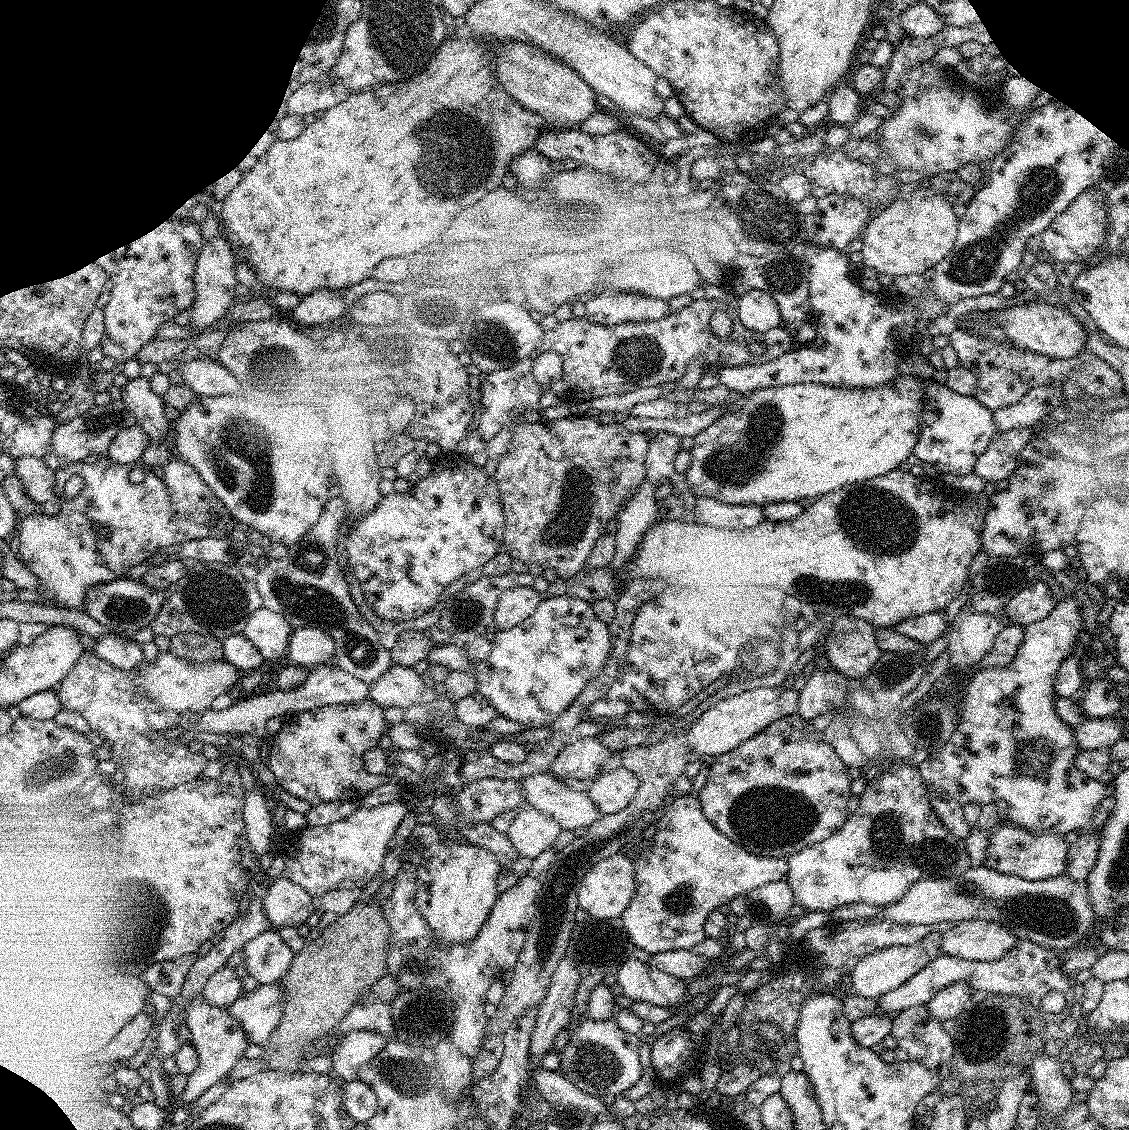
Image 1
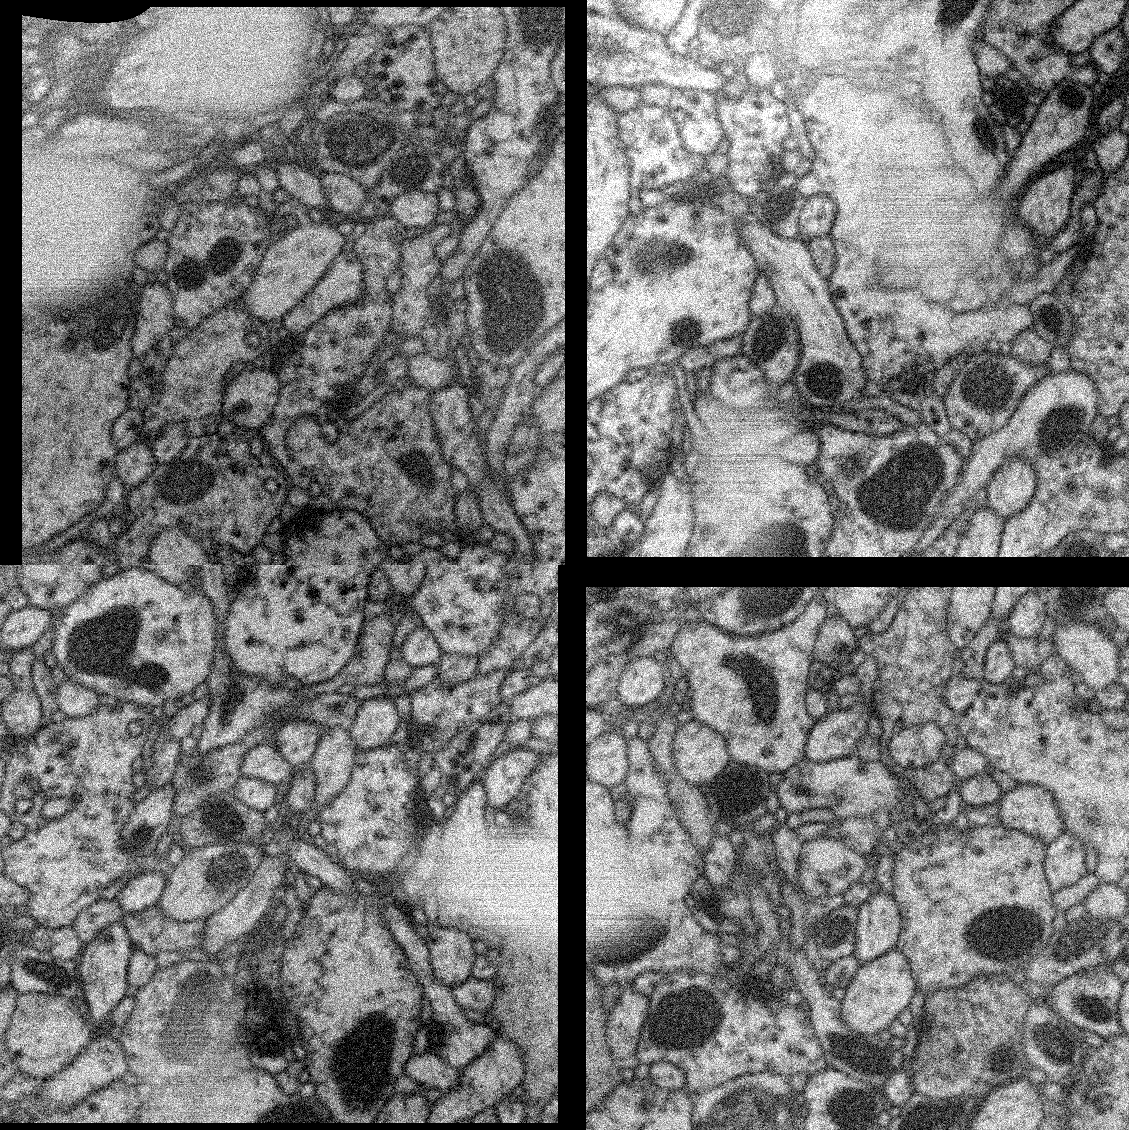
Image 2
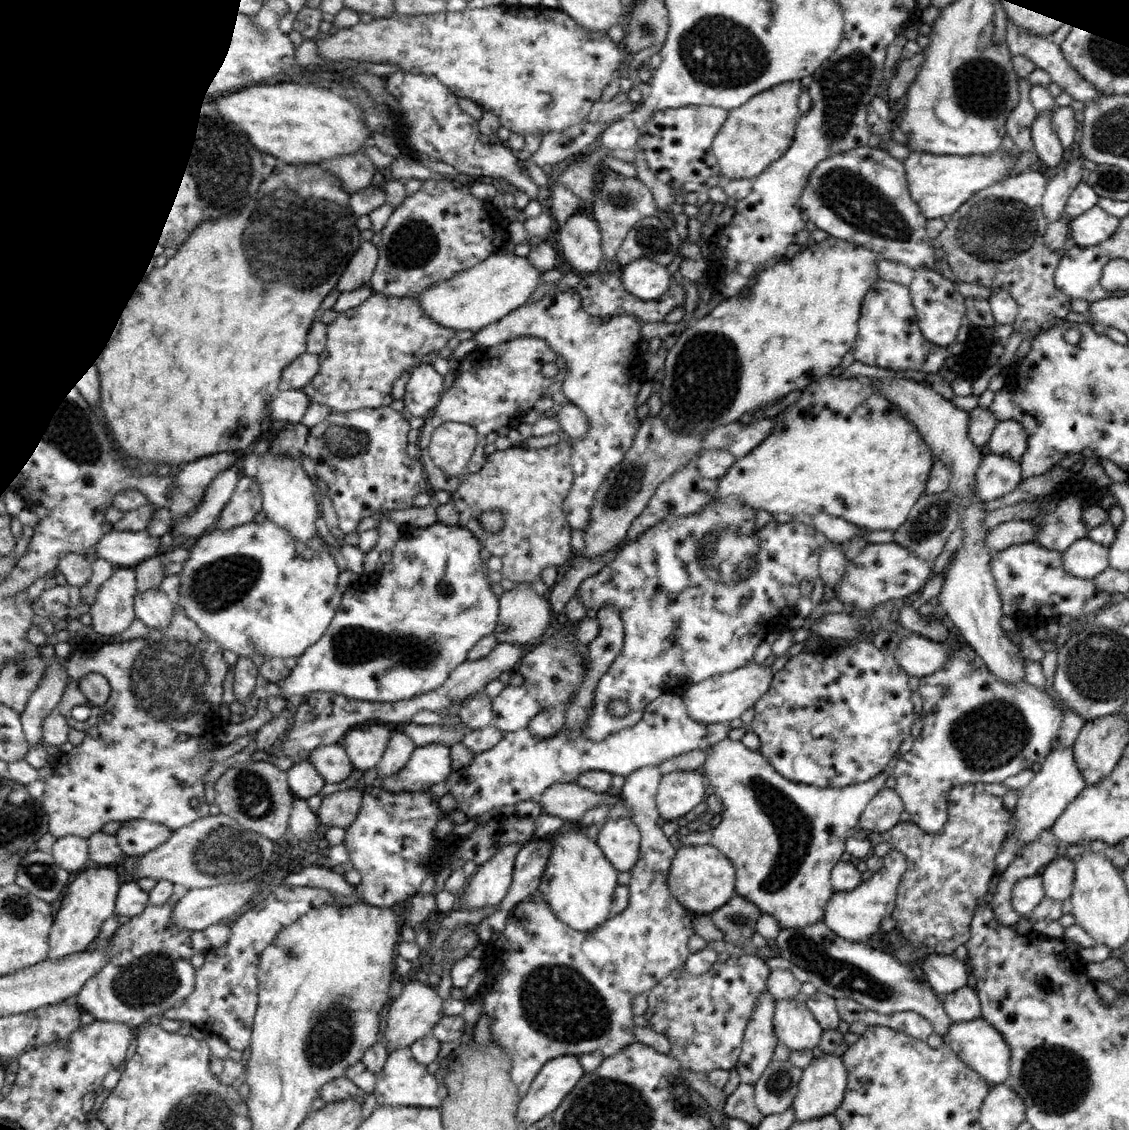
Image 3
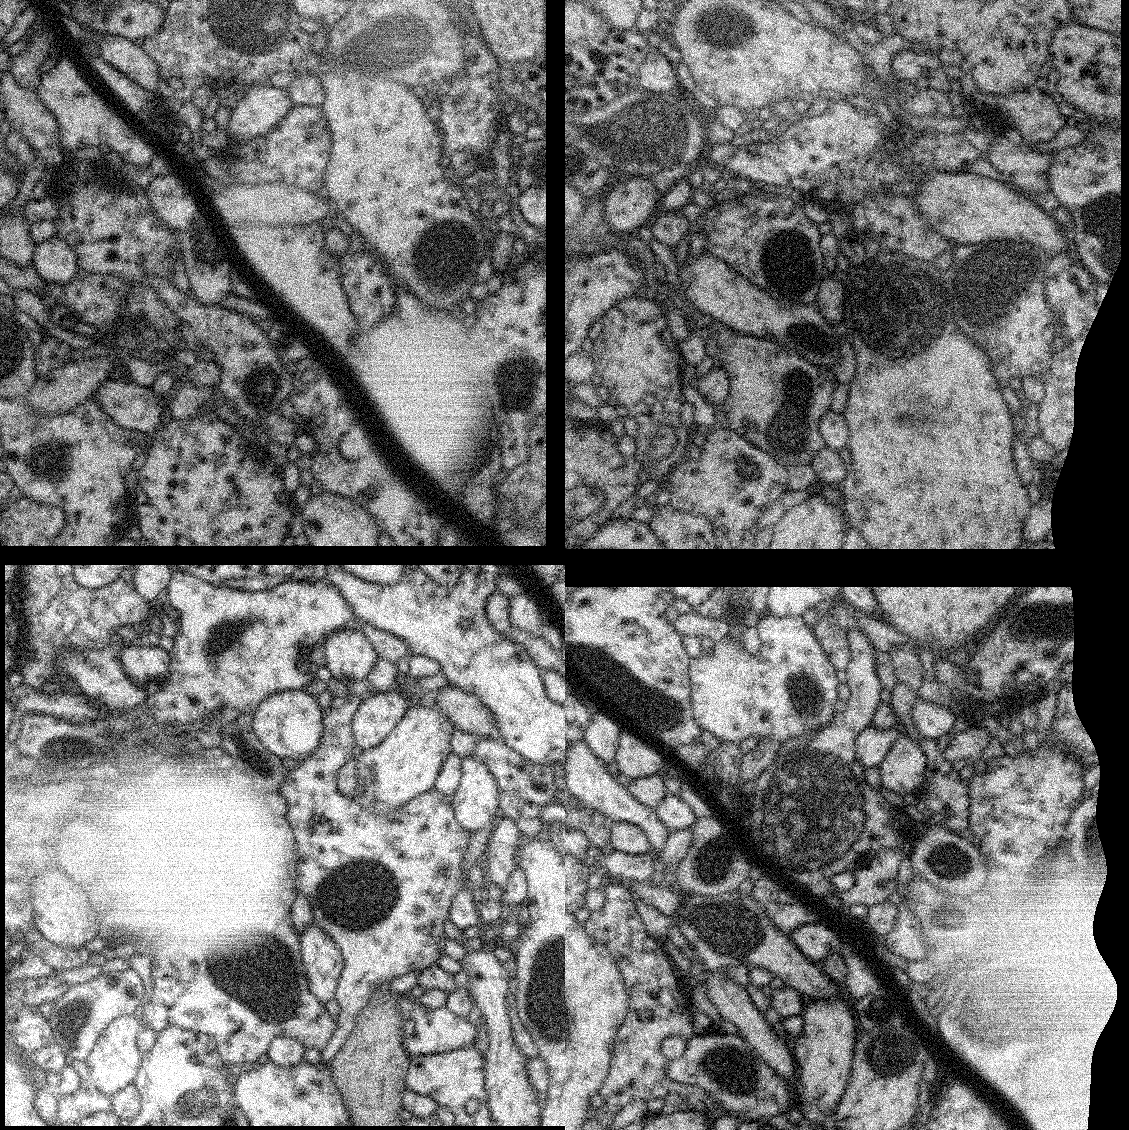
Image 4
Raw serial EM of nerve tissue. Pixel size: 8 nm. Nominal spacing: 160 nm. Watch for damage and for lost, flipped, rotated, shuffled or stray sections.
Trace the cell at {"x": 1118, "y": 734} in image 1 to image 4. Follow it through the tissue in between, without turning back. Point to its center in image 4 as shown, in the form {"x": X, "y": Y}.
{"x": 54, "y": 263}

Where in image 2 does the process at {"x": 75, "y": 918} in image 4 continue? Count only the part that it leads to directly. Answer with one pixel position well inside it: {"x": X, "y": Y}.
{"x": 881, "y": 990}

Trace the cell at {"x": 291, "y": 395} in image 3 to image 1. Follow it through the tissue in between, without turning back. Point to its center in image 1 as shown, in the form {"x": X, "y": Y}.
{"x": 377, "y": 310}

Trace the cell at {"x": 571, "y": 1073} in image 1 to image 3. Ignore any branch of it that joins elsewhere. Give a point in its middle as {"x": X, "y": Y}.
{"x": 793, "y": 1023}

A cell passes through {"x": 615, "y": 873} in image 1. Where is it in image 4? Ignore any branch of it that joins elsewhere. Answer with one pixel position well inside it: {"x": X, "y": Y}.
{"x": 289, "y": 724}

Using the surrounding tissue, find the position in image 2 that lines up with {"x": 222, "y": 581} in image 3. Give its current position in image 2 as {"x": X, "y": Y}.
{"x": 110, "y": 631}

